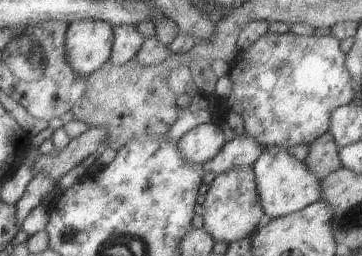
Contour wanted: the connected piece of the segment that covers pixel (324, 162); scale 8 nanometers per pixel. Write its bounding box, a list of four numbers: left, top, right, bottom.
[304,131,342,179]

